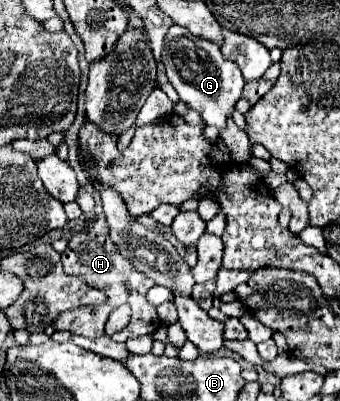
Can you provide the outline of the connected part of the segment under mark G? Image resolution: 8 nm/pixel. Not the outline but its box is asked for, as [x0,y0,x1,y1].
[162,26,244,130]

